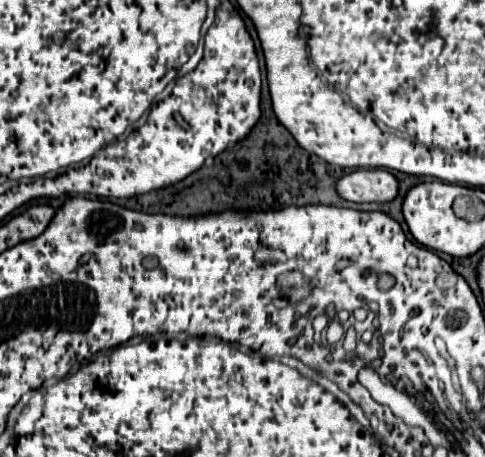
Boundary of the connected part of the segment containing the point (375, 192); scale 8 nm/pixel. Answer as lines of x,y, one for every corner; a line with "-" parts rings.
355,170
337,182
337,192
351,202
391,202
399,194
399,180
389,170

